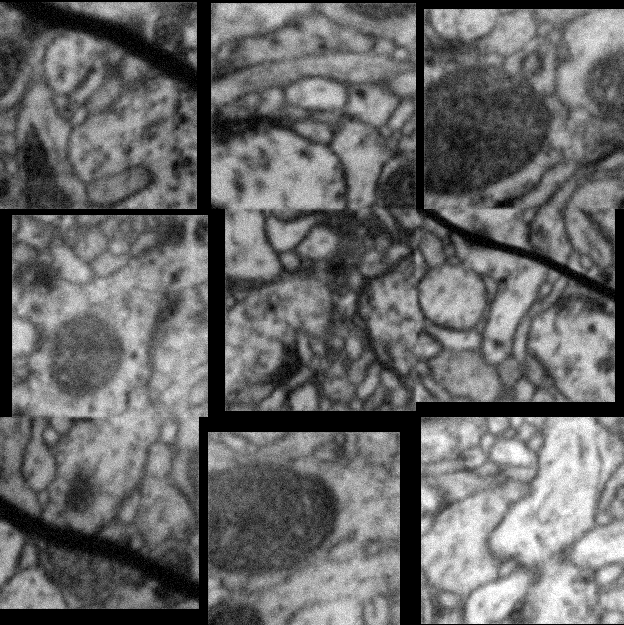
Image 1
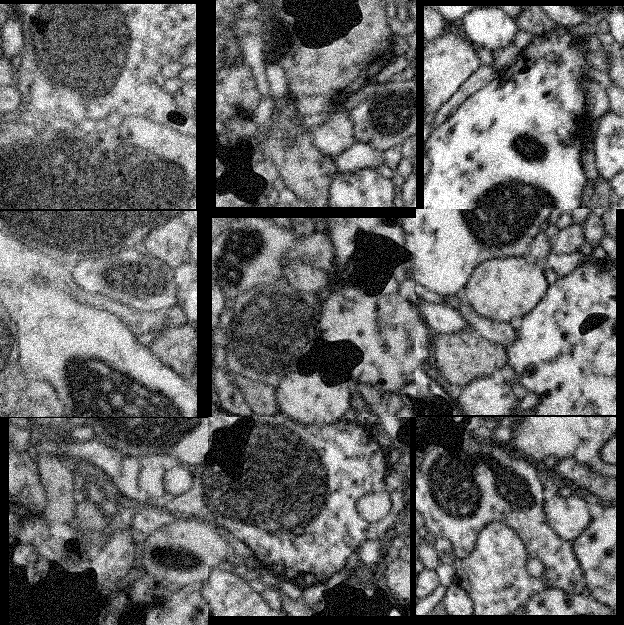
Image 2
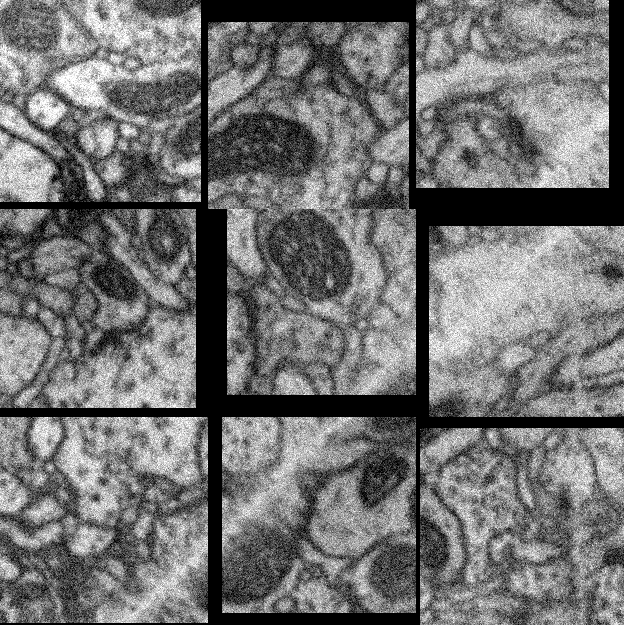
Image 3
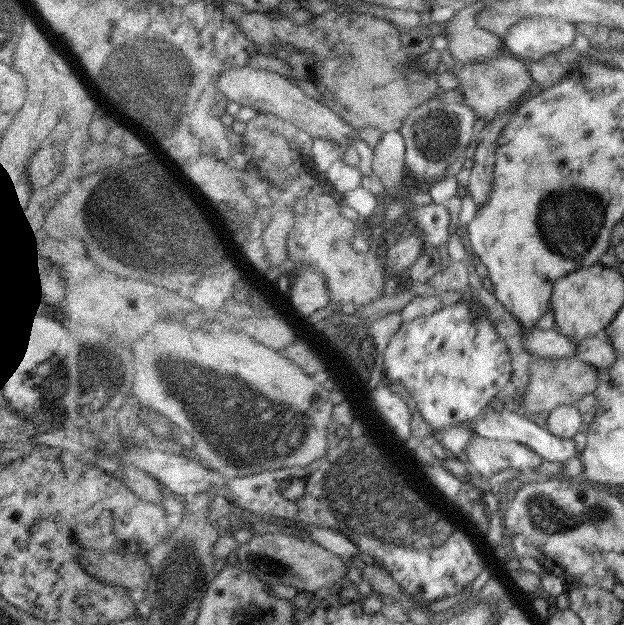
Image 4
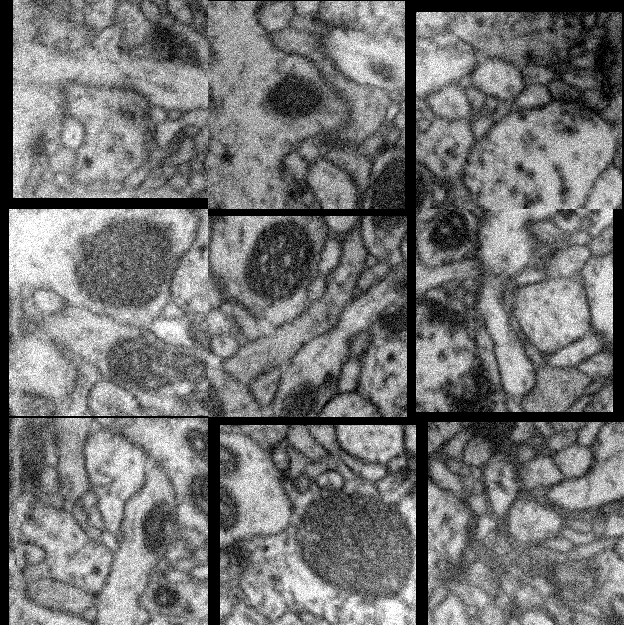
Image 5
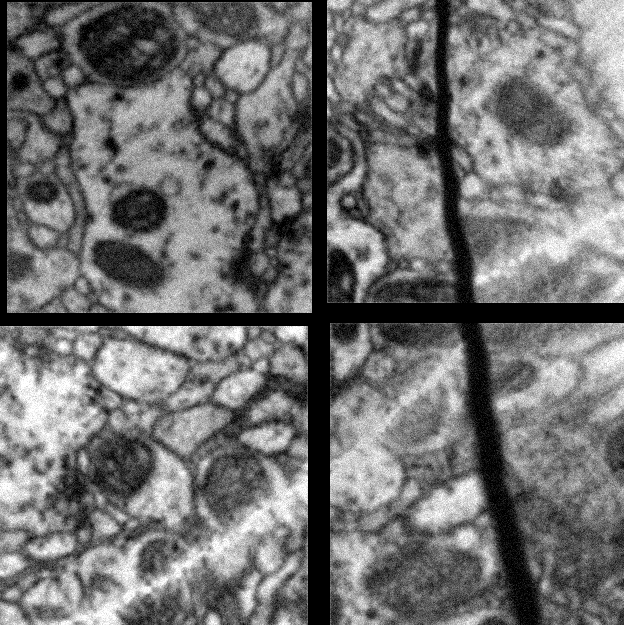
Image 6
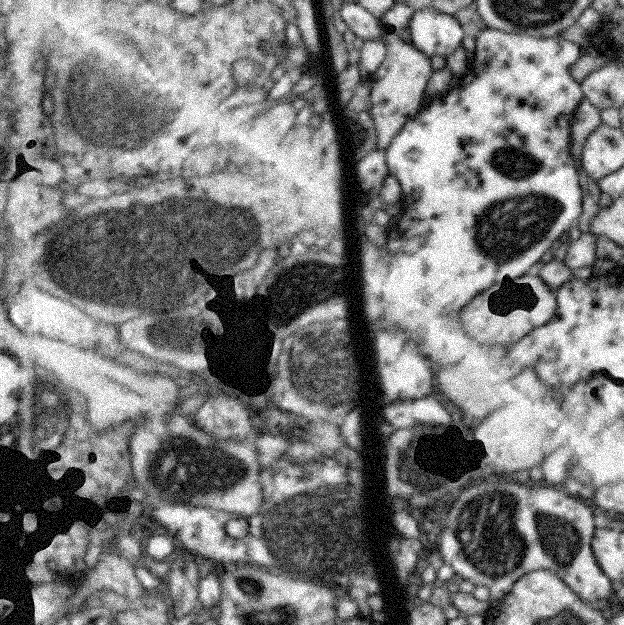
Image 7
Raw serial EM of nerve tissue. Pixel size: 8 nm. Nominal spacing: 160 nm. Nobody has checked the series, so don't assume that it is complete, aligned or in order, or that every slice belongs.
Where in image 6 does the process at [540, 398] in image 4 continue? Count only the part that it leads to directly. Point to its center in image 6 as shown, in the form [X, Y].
[180, 432]

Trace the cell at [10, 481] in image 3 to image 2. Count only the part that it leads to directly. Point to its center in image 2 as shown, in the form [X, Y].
[416, 385]

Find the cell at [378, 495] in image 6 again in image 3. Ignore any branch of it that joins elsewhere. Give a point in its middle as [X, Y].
[243, 438]

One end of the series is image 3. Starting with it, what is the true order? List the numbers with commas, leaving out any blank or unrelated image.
3, 5, 1, 4, 2, 7, 6

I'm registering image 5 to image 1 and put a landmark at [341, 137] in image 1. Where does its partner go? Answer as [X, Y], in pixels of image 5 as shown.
[462, 118]

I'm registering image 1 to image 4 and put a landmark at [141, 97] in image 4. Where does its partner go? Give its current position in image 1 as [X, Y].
[88, 354]

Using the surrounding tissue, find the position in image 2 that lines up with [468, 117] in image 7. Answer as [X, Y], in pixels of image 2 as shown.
[491, 100]

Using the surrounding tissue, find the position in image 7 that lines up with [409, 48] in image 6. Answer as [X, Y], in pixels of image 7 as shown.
[279, 18]

